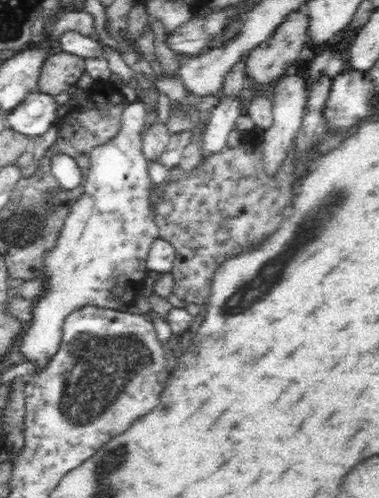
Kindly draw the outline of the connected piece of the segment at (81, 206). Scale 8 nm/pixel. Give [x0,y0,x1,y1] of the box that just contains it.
[18,102,160,370]

